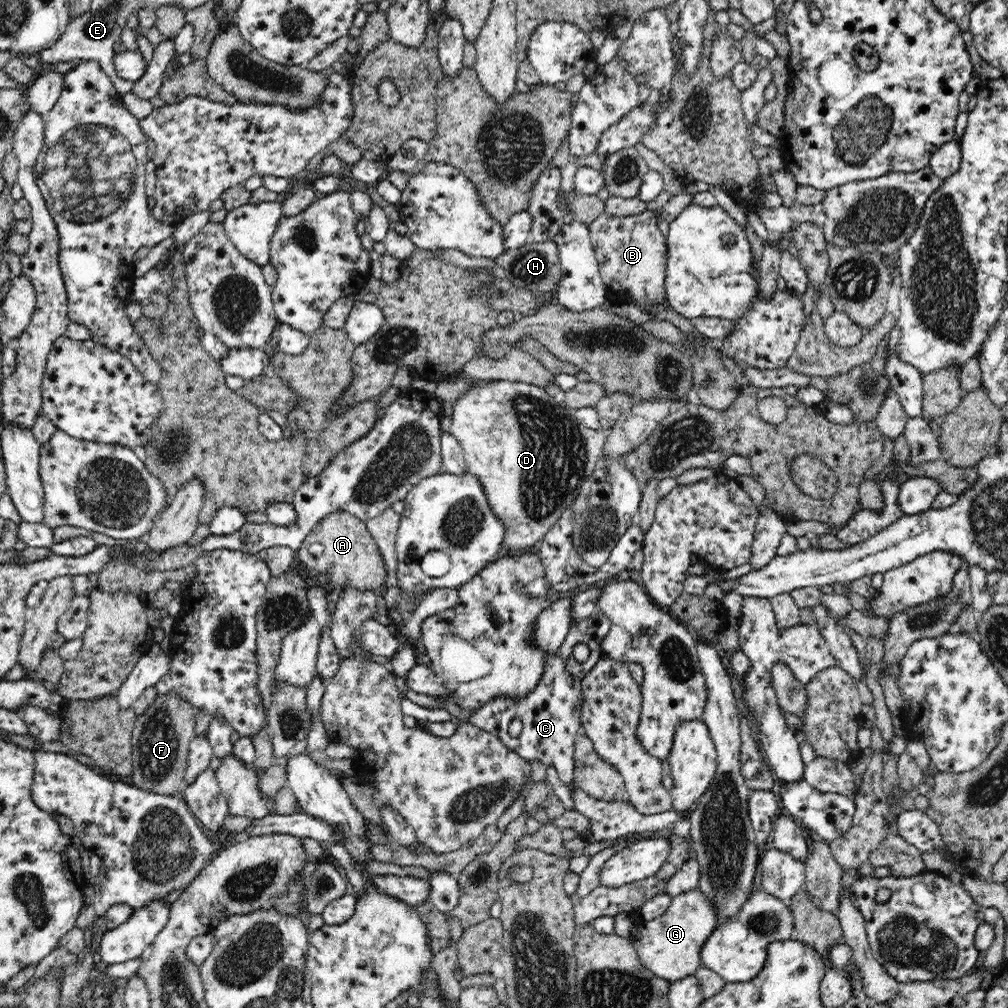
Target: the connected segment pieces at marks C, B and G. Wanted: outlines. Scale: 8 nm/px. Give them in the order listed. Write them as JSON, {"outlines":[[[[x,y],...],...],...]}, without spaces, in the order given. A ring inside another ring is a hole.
{"outlines":[[[[548,654],[545,671],[534,692],[521,699],[496,697],[487,705],[477,708],[468,721],[470,724],[495,734],[504,744],[528,761],[540,760],[544,764],[554,764],[559,774],[559,780],[564,780],[566,786],[572,786],[574,751],[576,732],[580,728],[582,697],[581,682],[567,671],[564,659],[555,654]],[[514,719],[522,721],[523,729],[518,736],[509,733],[510,723]]],[[[644,210],[629,216],[600,215],[589,225],[589,233],[599,262],[602,282],[611,289],[626,290],[635,303],[653,313],[650,302],[667,300],[664,290],[664,276],[668,253],[666,237],[658,229],[655,211]]],[[[700,888],[671,898],[671,904],[658,918],[646,922],[642,930],[630,938],[634,944],[640,963],[657,977],[677,981],[682,977],[695,974],[700,968],[700,952],[712,931],[720,924],[720,915],[714,903],[700,891]]]]}

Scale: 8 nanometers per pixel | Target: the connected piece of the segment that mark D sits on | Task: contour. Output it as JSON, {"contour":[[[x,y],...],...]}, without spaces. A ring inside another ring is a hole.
{"contour":[[[494,380],[494,381],[478,381],[473,383],[468,390],[464,390],[461,398],[453,402],[454,410],[452,412],[452,419],[450,426],[450,433],[458,440],[464,451],[465,464],[467,465],[467,472],[476,475],[482,483],[484,492],[487,494],[488,502],[494,511],[494,514],[501,518],[504,526],[507,526],[508,534],[504,538],[504,551],[502,554],[512,554],[519,551],[532,551],[536,549],[543,537],[549,530],[559,521],[560,516],[567,512],[579,495],[582,482],[589,478],[596,468],[604,454],[604,446],[606,444],[606,436],[603,430],[592,430],[587,428],[584,424],[578,422],[574,416],[573,410],[566,407],[564,404],[556,402],[556,400],[547,394],[545,389],[533,384],[512,382],[508,380]]]}

